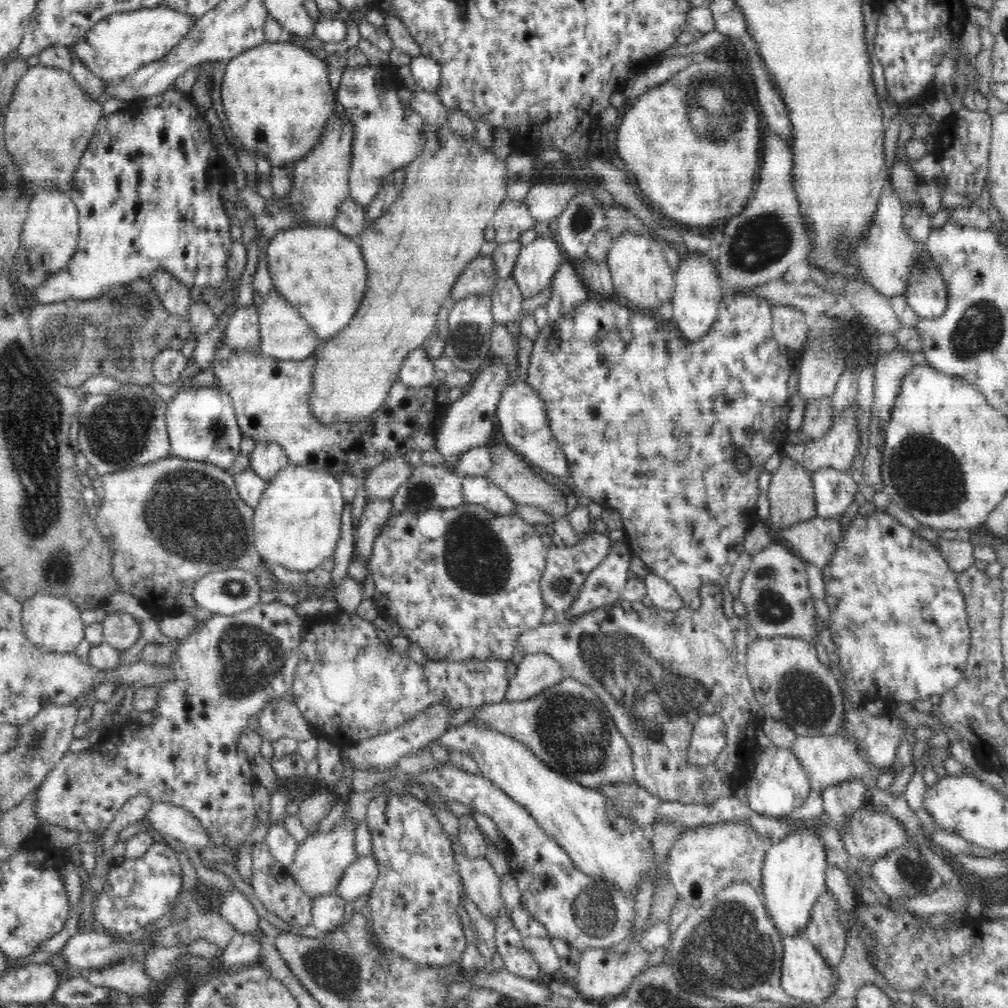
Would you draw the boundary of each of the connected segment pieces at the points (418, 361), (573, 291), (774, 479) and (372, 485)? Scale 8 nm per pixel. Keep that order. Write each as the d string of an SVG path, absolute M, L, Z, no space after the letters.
M423 347L415 348L407 354L399 372L399 379L406 388L430 388L435 379L434 365Z
M566 256L559 264L549 287L551 294L545 307L552 325L555 325L561 316L571 313L574 307L585 303L591 294L582 285L580 278L576 275L574 265L568 261Z
M783 457L780 466L771 474L771 483L767 489L771 506L767 524L770 527L782 530L788 525L811 519L817 514L812 474L813 471L809 471L799 462Z
M402 456L382 461L363 478L361 493L365 493L367 502L376 498L390 498L400 484L407 481L414 467Z

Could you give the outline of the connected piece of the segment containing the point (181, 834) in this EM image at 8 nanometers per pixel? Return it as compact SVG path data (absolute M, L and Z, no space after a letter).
M153 802L145 820L160 835L171 836L193 849L206 849L212 842L204 825L190 811L169 802Z

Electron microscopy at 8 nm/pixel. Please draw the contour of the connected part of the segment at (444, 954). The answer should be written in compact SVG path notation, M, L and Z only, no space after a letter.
M387 793L374 796L368 802L366 812L365 821L371 831L372 840L370 854L380 864L380 877L369 892L369 901L363 912L368 917L372 935L376 935L376 943L422 967L432 965L441 969L448 965L453 966L454 963L459 965L467 942L456 908L462 906L460 894L468 894L455 867L452 843L442 830L434 811L426 802L411 794Z

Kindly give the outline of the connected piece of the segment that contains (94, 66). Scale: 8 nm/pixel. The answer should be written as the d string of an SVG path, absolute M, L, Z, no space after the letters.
M168 5L117 12L99 20L73 47L76 57L104 84L125 79L138 68L164 58L194 26L196 18Z

